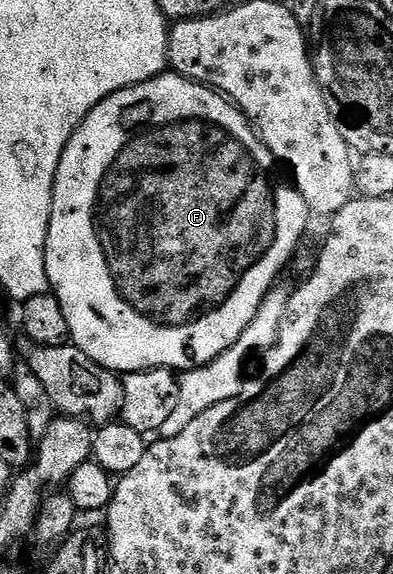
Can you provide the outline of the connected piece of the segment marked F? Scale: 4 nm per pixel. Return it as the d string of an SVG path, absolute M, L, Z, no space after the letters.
M163 73L157 75L154 79L144 81L140 85L120 89L116 93L109 95L104 101L100 101L100 105L96 105L96 109L92 109L92 113L88 113L88 117L84 117L84 121L76 129L76 133L72 133L72 137L64 149L64 157L60 157L60 165L56 169L56 181L54 182L54 192L52 193L52 213L50 214L48 237L46 238L46 272L50 282L50 291L60 301L60 309L64 309L64 318L67 319L68 329L70 330L70 343L81 349L92 361L96 361L102 367L107 367L109 371L115 373L151 371L157 367L167 367L169 371L175 373L195 371L198 367L206 367L212 361L216 361L216 357L220 357L220 353L224 353L232 345L236 345L236 341L240 341L244 329L248 329L248 325L252 325L260 305L266 299L266 294L279 280L277 279L278 270L293 255L298 241L306 231L306 222L312 219L310 206L300 197L300 193L294 188L293 182L286 180L285 183L282 180L282 175L278 170L280 170L280 167L274 155L262 144L262 140L258 137L258 132L246 120L244 112L235 103L231 103L222 92L215 91L213 87L208 87L205 83L194 83L191 79L185 79L183 75Z

